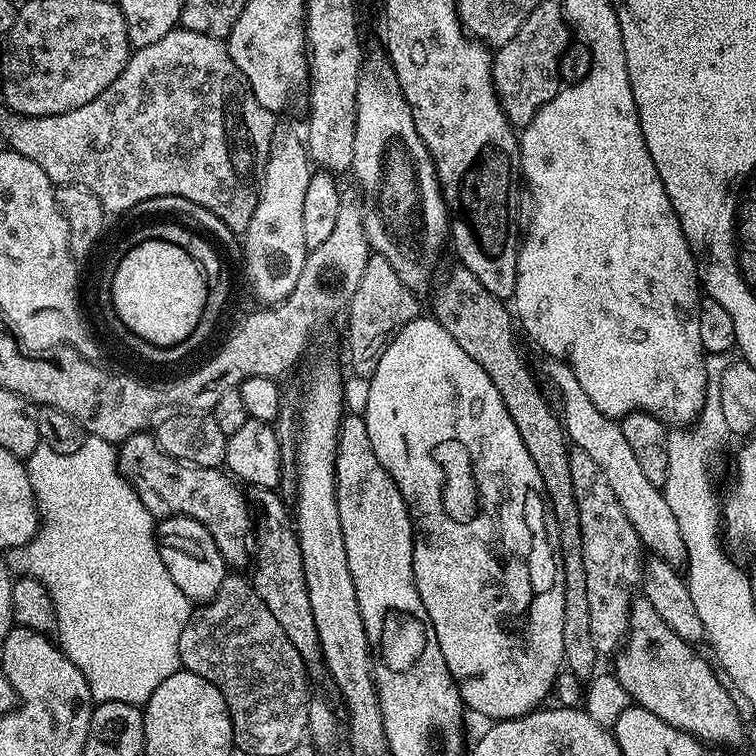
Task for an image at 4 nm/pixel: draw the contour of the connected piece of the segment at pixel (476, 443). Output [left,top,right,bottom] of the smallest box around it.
[362,318,566,721]

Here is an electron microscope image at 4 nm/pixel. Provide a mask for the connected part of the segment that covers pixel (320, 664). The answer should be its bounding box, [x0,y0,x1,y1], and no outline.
[250,488,325,681]

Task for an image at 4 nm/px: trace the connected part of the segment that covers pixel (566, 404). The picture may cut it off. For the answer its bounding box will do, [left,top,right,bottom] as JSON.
[543,358,686,565]

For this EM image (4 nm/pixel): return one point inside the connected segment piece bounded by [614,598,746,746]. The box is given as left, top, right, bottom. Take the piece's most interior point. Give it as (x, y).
(660, 672)

